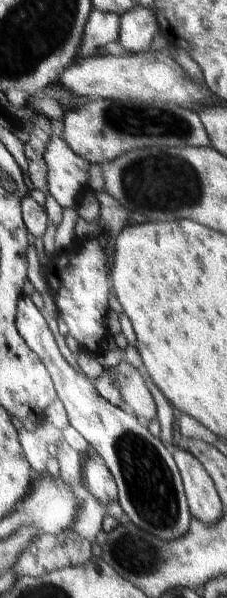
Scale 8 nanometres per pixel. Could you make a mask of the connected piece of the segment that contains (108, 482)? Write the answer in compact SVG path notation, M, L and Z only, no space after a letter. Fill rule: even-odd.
M87 460L82 470L82 479L89 488L89 492L101 502L107 504L111 500L118 500L115 480L105 464L99 464L95 460Z

